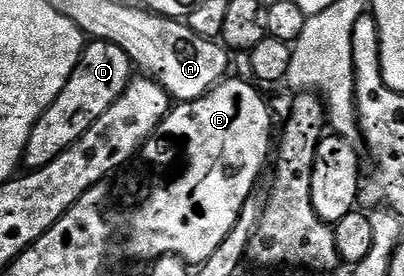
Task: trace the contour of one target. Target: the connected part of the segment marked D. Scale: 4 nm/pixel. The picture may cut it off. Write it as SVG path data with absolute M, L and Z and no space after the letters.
M91 40L84 47L69 82L65 82L65 90L57 94L53 106L49 106L49 110L45 110L43 117L33 126L33 134L23 151L22 167L34 170L49 166L49 162L69 150L69 146L82 138L85 130L89 130L89 126L93 126L93 122L97 122L97 118L101 118L101 114L105 114L105 110L109 110L121 94L125 94L132 79L133 65L129 54L121 50L121 46L104 40Z

